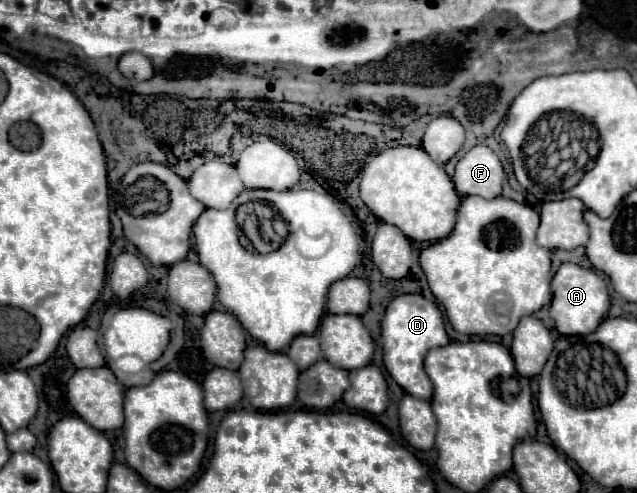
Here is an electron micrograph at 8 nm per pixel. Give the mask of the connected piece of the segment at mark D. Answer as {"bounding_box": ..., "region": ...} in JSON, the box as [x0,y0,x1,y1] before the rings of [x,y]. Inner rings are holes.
{"bounding_box":[383,295,449,401],"region":[[[399,295],[395,297],[383,315],[383,353],[385,367],[393,381],[401,385],[409,395],[429,401],[433,395],[433,385],[423,369],[423,357],[433,347],[443,347],[449,343],[449,337],[443,327],[441,311],[433,301],[427,301],[423,295]]]}

